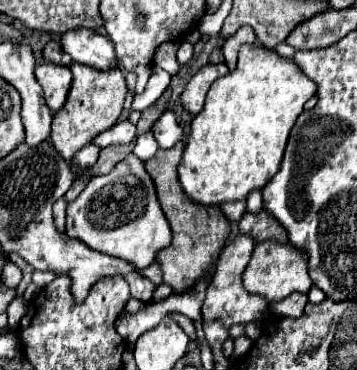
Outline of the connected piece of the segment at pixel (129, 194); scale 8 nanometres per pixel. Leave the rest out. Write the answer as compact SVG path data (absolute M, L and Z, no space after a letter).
M128 154L108 176L92 178L82 194L68 204L66 234L82 240L96 252L130 262L136 270L148 268L156 254L170 244L172 236L144 162L134 154Z

